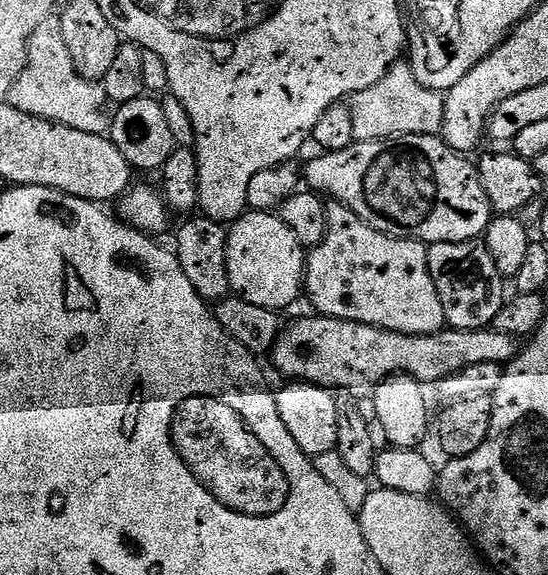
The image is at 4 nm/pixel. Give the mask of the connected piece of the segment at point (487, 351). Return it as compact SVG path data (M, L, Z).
M317 313L311 316L279 330L272 348L274 367L280 374L287 375L287 380L314 383L342 393L355 393L365 387L373 389L390 375L411 375L423 385L434 385L468 365L508 364L520 350L515 336L493 329L443 329L431 335L405 335L363 323L350 323L346 319L327 319Z

